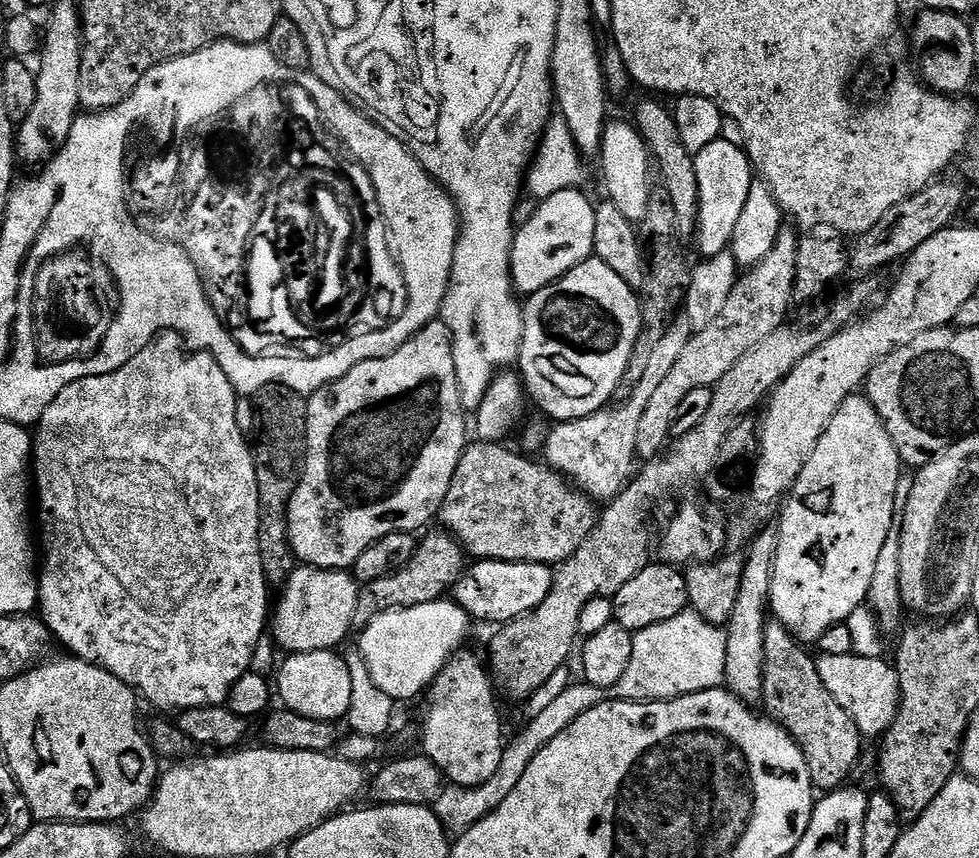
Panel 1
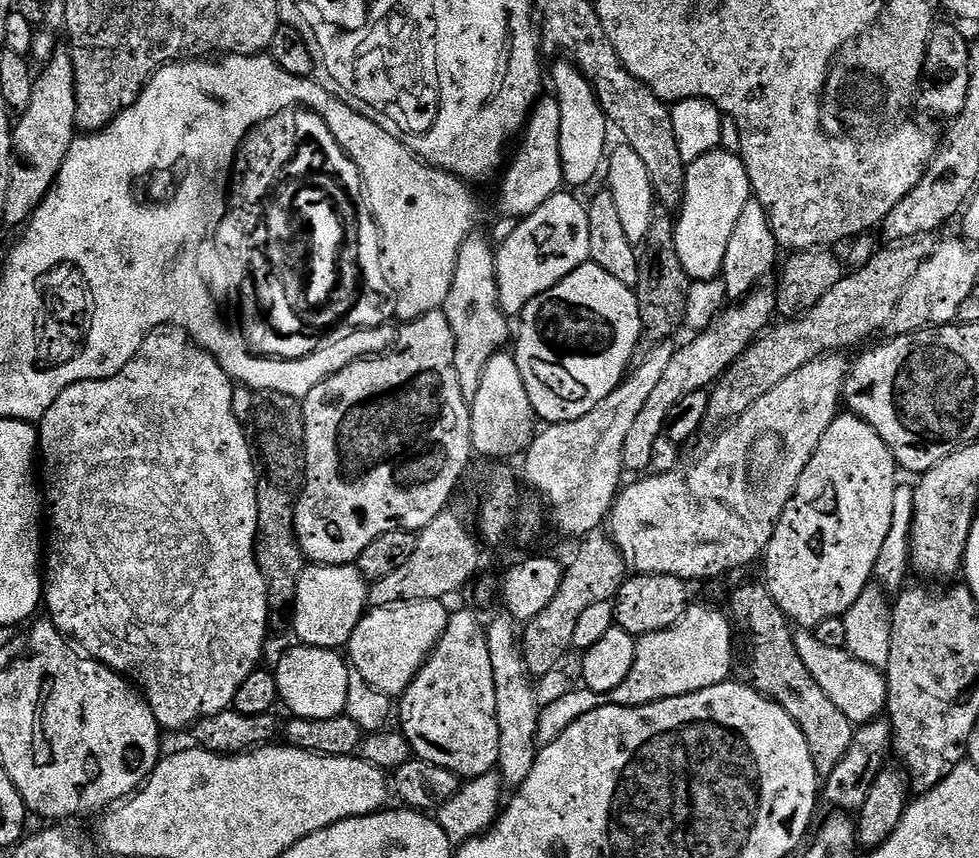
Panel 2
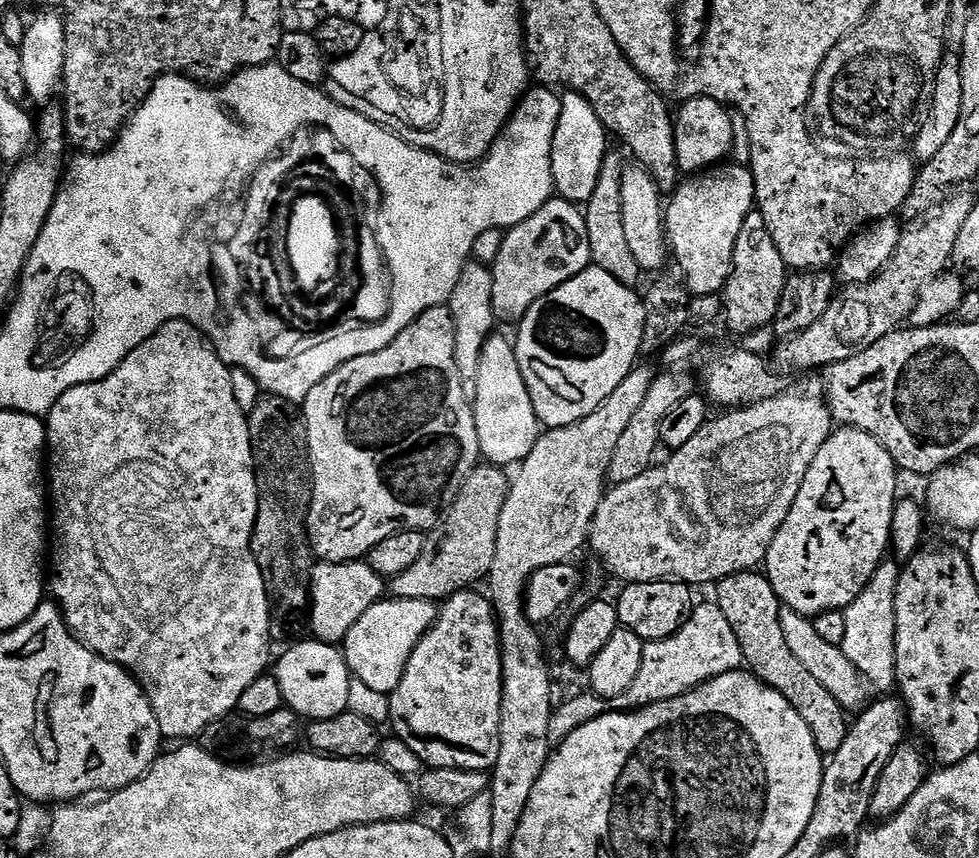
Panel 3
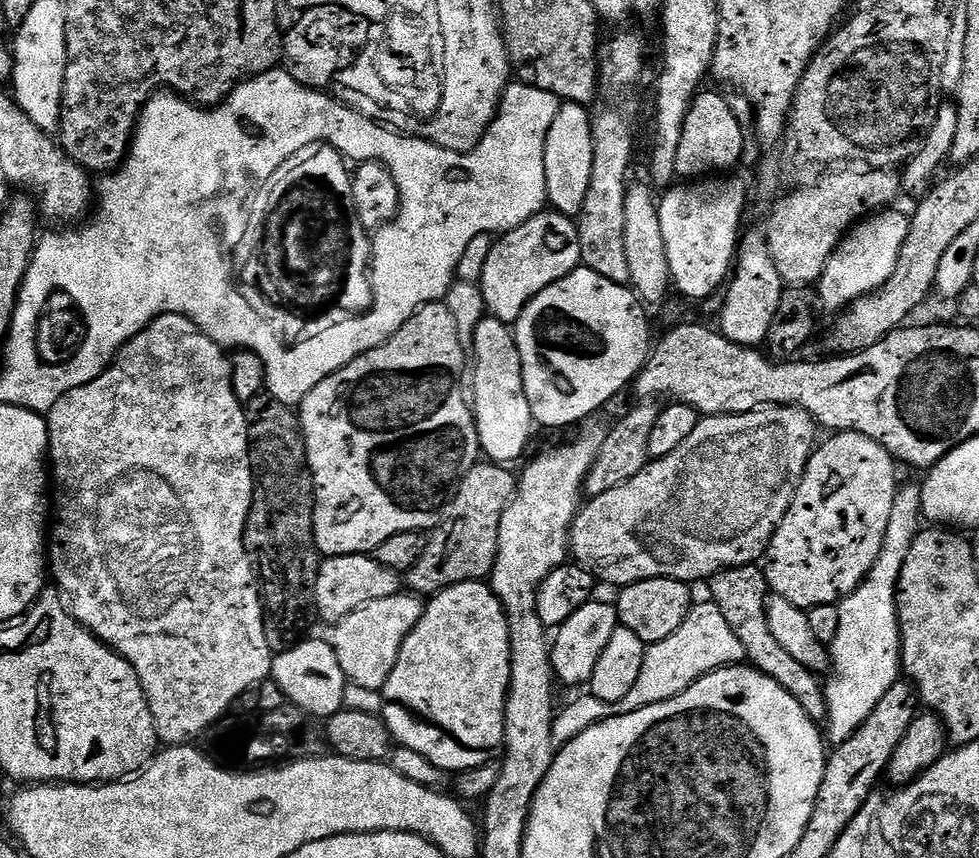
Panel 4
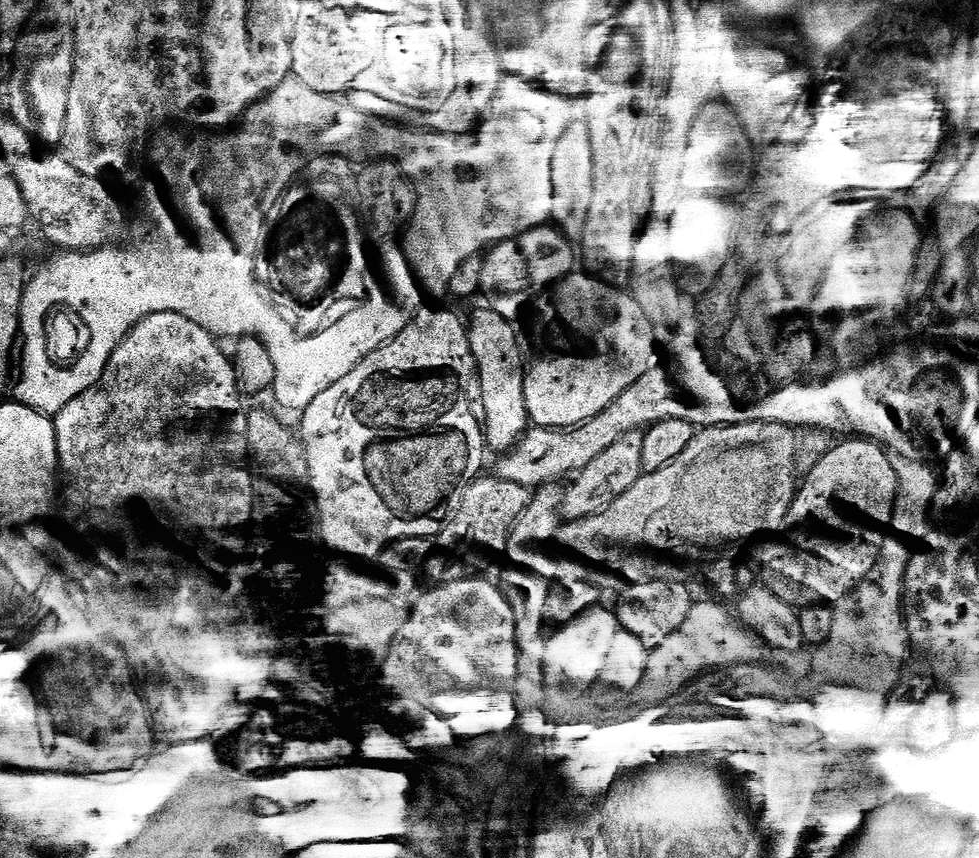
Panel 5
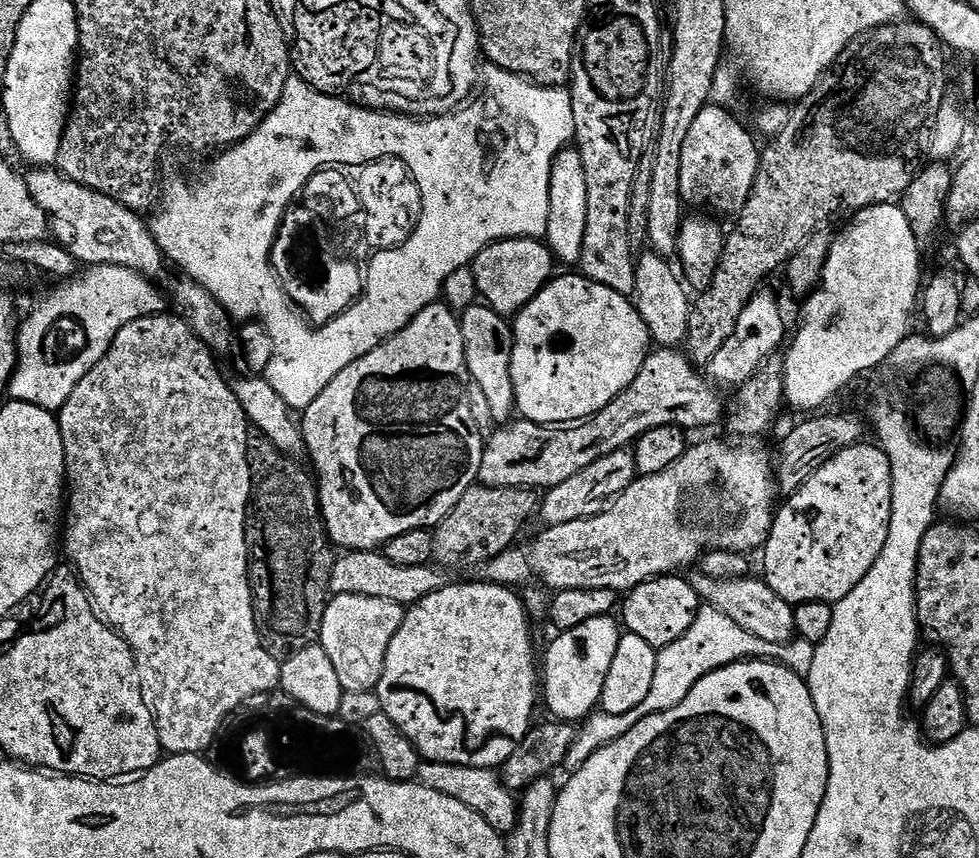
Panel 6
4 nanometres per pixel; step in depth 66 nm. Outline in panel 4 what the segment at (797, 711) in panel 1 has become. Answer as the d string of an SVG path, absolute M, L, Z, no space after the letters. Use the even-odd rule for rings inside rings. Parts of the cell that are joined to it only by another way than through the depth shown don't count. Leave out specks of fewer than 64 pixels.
M747 564L737 568L727 568L725 572L714 574L707 581L706 588L712 591L711 603L722 610L722 618L730 622L730 630L742 642L744 655L751 667L757 668L762 674L774 678L782 690L786 690L806 710L806 714L817 722L827 721L828 699L824 697L824 688L819 684L817 673L810 671L802 662L797 662L790 653L782 650L781 644L770 634L768 621L768 598L770 589L768 579L764 577L764 568L756 564Z

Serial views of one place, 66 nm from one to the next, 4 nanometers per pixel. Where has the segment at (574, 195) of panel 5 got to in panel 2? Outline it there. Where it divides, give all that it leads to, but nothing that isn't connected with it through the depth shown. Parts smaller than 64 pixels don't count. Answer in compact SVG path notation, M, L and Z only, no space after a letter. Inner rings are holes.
M567 59L557 60L560 61L552 68L553 89L551 88L551 91L560 107L560 137L558 138L560 165L564 175L564 184L576 189L582 187L583 184L590 183L595 178L596 171L599 168L601 171L605 167L606 153L610 148L610 143L608 144L610 125L608 117L600 108L591 82L584 77L583 72L576 67L575 63Z

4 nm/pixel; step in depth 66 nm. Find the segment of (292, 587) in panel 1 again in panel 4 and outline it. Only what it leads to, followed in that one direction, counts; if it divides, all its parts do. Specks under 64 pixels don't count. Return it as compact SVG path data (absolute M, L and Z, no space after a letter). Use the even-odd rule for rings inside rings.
M375 555L330 556L320 561L320 573L316 583L315 611L320 612L328 626L334 626L342 618L354 614L362 606L370 602L378 602L378 598L390 598L397 595L402 588L401 573L390 570L376 561Z

